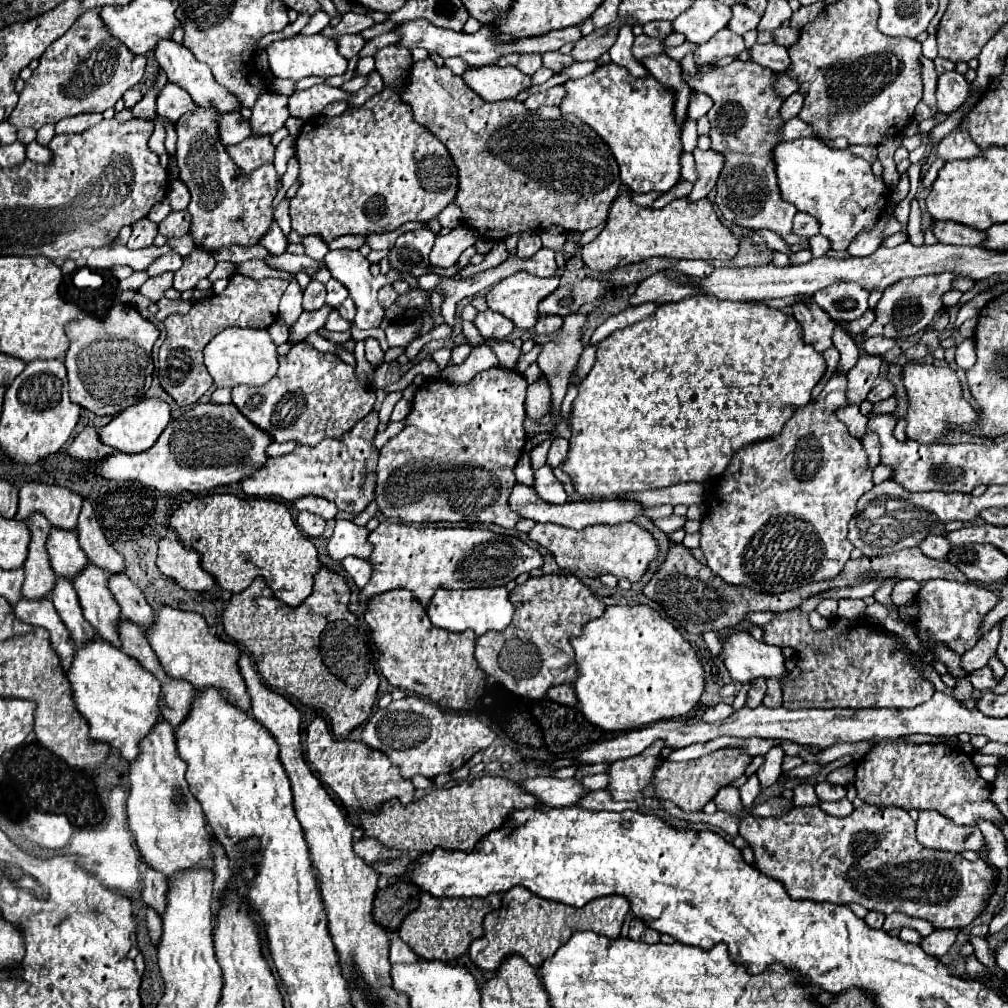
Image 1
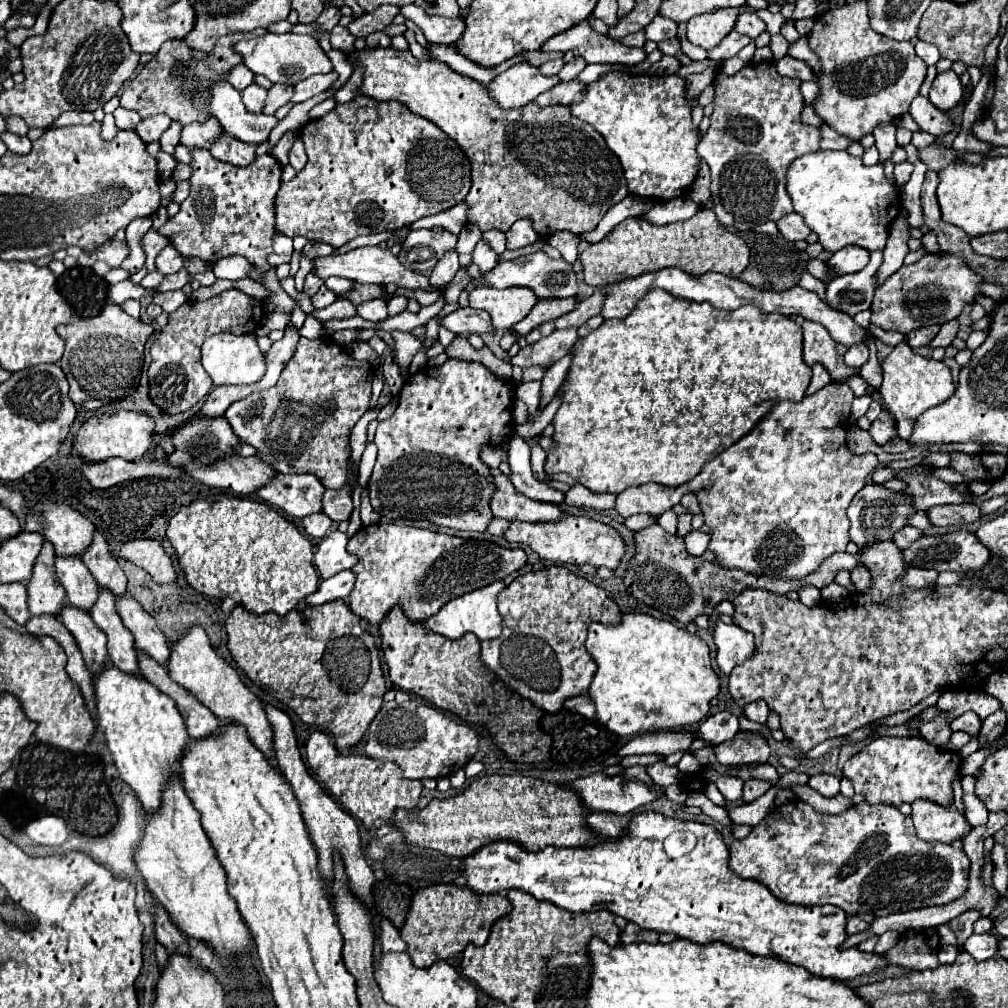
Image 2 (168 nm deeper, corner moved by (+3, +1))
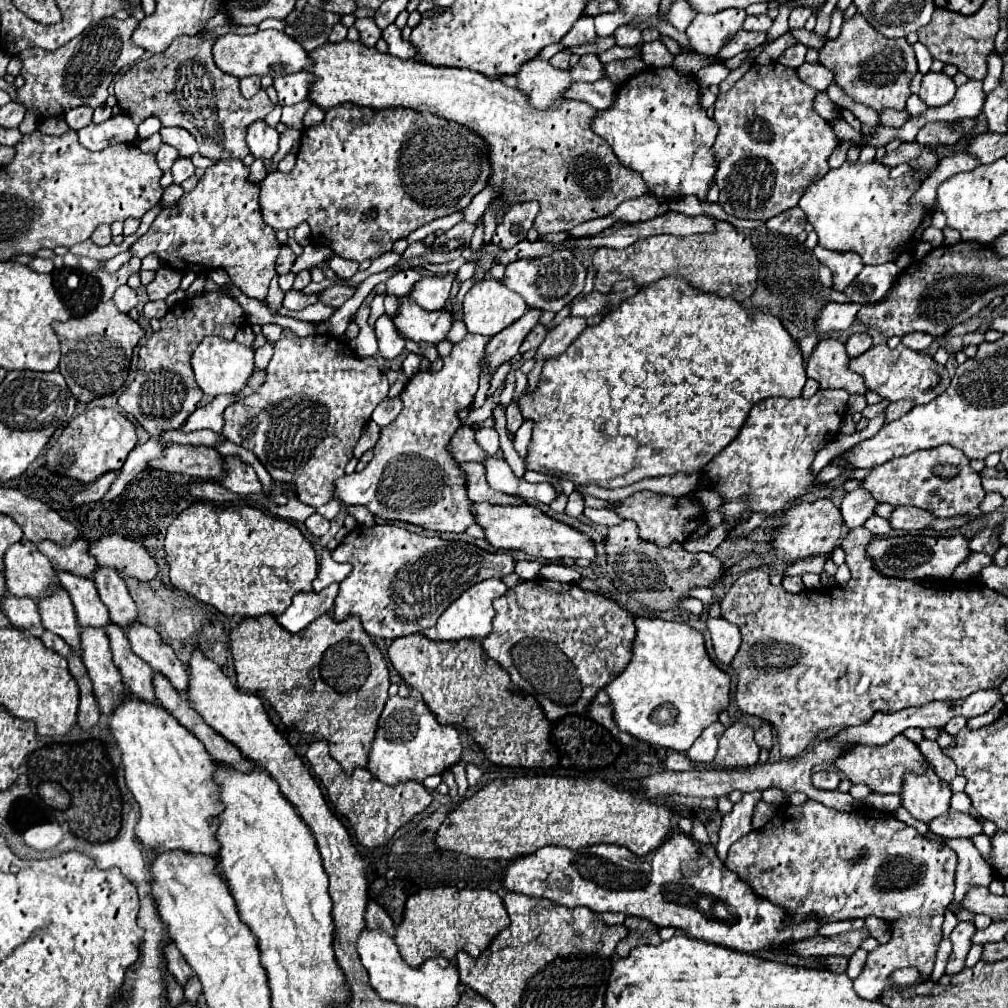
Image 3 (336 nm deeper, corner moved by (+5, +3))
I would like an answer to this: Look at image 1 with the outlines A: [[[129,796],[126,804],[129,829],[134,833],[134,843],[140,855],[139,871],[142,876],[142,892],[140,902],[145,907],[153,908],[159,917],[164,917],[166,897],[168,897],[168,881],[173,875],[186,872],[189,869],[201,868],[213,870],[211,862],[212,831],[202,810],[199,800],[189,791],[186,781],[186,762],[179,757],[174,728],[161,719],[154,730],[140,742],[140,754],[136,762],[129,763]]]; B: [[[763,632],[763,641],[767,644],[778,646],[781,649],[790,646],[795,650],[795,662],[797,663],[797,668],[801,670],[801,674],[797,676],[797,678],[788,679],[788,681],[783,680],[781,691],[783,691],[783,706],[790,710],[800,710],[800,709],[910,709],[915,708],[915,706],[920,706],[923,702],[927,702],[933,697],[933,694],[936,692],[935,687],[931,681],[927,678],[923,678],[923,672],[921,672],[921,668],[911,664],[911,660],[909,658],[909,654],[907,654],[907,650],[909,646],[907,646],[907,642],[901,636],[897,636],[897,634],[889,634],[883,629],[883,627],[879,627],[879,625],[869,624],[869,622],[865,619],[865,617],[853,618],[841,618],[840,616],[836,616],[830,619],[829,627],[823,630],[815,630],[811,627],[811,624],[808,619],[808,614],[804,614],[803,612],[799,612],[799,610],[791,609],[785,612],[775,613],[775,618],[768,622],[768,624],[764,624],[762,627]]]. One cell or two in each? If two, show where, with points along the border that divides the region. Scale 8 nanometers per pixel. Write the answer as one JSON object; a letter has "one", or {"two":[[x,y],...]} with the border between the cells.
{"A":{"two":[[141,860],[152,869],[159,871],[167,881]]},"B":"one"}

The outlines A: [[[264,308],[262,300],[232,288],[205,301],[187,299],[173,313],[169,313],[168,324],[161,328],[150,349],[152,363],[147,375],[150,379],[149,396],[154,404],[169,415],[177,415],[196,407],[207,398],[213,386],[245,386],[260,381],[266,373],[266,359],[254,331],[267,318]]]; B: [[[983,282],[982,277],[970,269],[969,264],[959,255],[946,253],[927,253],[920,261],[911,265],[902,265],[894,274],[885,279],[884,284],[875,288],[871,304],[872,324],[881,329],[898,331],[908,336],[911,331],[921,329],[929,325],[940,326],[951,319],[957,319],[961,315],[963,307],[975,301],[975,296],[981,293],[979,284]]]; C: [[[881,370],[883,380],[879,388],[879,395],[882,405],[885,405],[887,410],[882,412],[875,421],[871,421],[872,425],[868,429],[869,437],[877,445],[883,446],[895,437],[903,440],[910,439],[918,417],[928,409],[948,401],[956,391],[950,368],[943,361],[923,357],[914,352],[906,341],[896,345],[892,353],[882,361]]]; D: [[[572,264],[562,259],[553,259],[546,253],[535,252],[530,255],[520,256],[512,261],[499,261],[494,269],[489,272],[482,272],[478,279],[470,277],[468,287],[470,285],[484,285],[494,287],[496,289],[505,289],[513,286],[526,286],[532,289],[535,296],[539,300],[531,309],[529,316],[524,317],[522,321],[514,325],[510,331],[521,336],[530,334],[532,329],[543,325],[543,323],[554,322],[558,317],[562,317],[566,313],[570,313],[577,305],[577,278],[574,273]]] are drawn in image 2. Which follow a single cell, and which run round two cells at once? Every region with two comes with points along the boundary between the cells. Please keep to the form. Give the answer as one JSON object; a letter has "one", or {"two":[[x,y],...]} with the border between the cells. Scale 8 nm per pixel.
{"A":{"two":[[254,333],[217,332],[209,336],[200,345],[199,362],[213,385]]},"B":"one","C":{"two":[[886,411],[893,417],[896,436]]},"D":{"two":[[574,297],[565,296],[539,300]]}}

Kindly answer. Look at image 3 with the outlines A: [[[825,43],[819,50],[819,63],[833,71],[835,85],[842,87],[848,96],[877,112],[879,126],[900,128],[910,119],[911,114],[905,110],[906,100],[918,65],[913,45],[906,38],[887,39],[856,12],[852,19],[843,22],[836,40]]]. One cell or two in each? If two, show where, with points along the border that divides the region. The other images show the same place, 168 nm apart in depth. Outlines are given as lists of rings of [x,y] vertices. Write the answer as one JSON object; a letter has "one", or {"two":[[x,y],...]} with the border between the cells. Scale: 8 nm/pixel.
{"A":{"two":[[904,110],[887,108],[877,112]]}}

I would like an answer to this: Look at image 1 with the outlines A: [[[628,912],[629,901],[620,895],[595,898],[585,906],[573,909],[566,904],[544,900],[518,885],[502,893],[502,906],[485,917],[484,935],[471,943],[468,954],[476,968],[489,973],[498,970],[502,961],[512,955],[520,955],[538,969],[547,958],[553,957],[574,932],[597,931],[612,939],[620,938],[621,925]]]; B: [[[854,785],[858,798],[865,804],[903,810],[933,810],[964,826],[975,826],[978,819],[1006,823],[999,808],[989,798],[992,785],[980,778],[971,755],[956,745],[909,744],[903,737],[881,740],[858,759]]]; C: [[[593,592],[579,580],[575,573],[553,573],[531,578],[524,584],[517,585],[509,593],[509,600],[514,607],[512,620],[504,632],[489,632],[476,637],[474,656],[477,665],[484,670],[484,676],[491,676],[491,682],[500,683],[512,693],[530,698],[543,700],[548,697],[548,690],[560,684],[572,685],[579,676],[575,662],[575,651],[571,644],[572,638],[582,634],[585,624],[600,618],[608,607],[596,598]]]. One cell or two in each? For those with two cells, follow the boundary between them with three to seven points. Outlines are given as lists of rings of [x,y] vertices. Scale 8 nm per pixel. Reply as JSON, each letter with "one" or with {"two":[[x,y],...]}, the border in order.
{"A":"one","B":"one","C":"one"}

